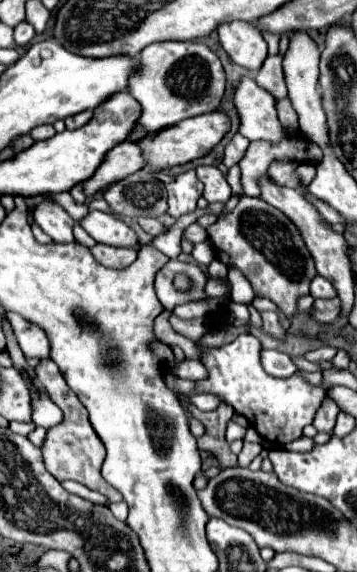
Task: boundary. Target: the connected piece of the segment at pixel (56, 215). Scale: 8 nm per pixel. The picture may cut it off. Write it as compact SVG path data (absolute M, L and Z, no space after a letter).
M45 195L43 201L31 211L31 217L53 241L57 241L57 243L71 243L73 241L75 221L49 195Z

